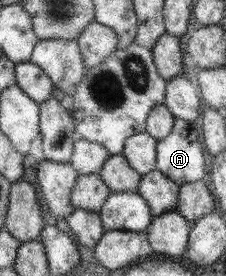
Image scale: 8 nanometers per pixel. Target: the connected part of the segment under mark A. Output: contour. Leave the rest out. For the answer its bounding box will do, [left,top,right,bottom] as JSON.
[155,119,205,185]

